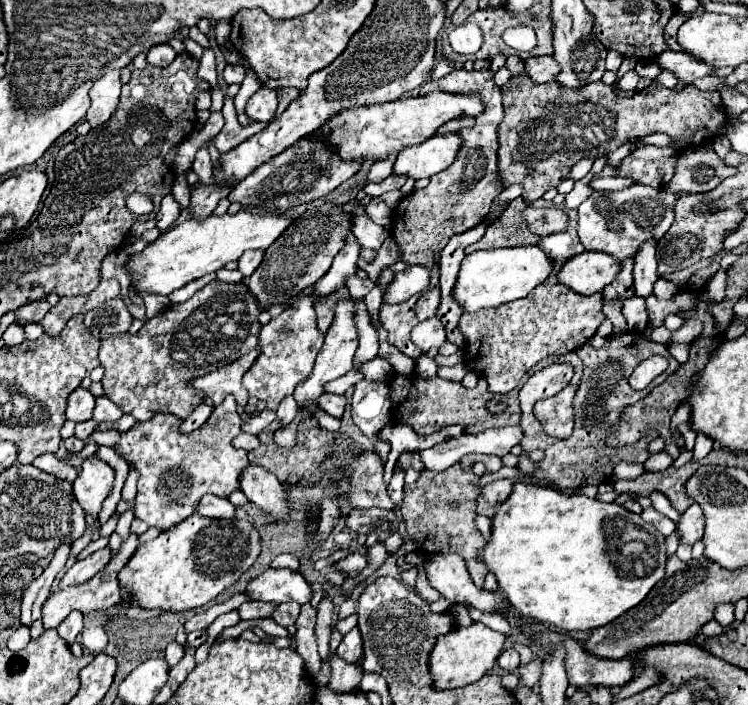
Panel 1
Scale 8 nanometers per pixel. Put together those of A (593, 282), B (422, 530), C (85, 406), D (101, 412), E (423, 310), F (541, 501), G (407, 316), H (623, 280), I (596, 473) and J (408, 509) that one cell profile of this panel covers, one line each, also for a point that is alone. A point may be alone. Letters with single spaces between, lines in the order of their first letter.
A
B J
C
D
E
F
G
H
I

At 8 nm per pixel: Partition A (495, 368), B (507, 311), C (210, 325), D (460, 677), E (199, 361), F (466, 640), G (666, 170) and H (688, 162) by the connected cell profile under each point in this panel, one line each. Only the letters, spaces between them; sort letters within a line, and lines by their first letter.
A B
C E
D F
G
H

